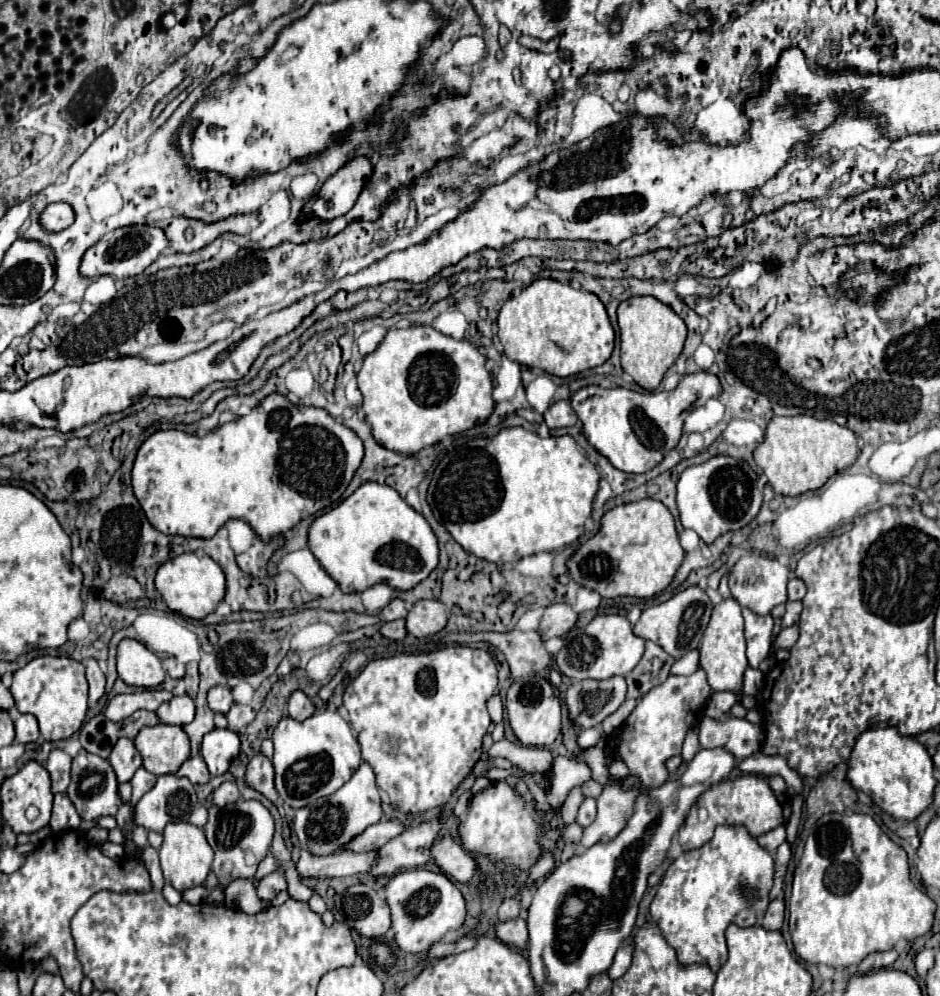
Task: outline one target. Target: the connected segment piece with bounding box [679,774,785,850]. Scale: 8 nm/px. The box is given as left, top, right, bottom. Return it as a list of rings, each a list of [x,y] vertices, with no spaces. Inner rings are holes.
[[[743,774],[735,780],[719,782],[711,788],[707,788],[697,802],[691,806],[681,830],[679,830],[679,844],[683,850],[695,850],[701,848],[705,842],[711,840],[715,824],[743,824],[751,836],[759,836],[763,832],[769,832],[777,826],[785,824],[785,812],[783,804],[777,800],[775,792],[769,788],[767,780],[763,776]]]

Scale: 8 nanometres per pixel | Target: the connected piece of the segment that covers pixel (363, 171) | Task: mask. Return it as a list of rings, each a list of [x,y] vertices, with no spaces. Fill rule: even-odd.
[[[355,156],[343,164],[323,188],[305,204],[303,212],[307,216],[317,216],[319,220],[333,220],[343,216],[357,202],[367,178],[373,176],[373,162],[367,156]]]

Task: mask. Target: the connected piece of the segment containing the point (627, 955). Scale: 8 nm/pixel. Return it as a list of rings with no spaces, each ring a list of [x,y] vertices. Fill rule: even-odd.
[[[631,943],[618,949],[613,964],[609,968],[609,972],[607,972],[611,980],[615,980],[615,978],[619,978],[619,976],[623,976],[627,972],[627,968],[631,966],[633,948],[633,943]]]

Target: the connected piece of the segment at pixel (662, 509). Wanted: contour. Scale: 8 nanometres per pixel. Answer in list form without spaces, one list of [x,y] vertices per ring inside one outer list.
[[[653,498],[627,502],[601,516],[601,528],[583,542],[567,560],[571,578],[605,598],[635,596],[651,598],[665,590],[673,580],[685,550],[677,540],[677,530],[667,506]]]

